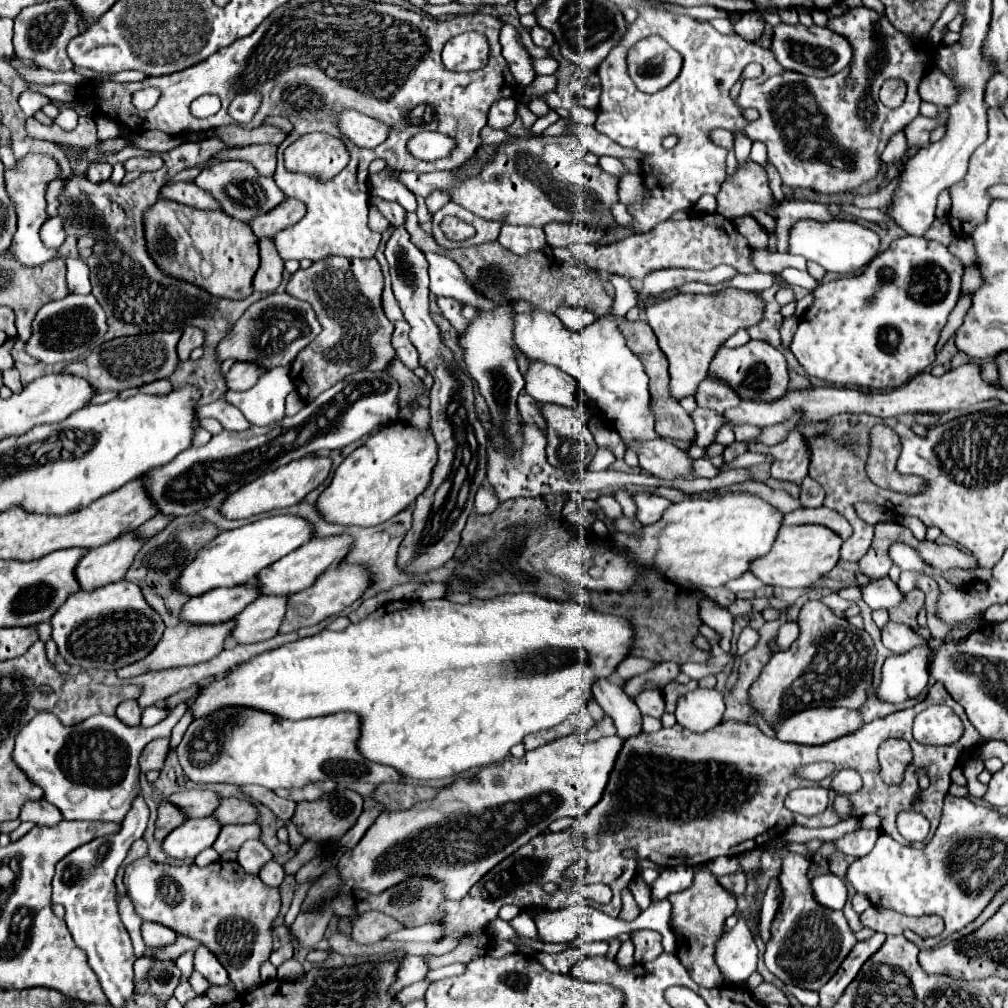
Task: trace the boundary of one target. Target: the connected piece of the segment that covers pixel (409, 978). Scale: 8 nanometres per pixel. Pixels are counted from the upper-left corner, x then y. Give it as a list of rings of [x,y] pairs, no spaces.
[[[408,956],[400,968],[400,976],[396,980],[396,984],[392,984],[392,990],[390,992],[400,992],[404,986],[416,982],[416,980],[422,980],[428,972],[428,964],[426,964],[426,958],[428,956]]]

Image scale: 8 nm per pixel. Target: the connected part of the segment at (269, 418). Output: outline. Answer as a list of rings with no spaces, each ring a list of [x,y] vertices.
[[[272,368],[260,376],[254,388],[246,392],[228,392],[230,404],[238,406],[248,422],[256,426],[266,426],[282,420],[284,400],[294,390],[288,368]]]

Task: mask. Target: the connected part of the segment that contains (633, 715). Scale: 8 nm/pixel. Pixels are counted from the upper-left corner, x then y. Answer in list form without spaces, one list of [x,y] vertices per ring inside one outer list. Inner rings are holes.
[[[598,680],[592,686],[592,694],[594,700],[602,706],[602,710],[614,720],[618,736],[622,740],[628,740],[628,736],[636,736],[642,732],[640,710],[622,686],[612,684],[610,680]]]

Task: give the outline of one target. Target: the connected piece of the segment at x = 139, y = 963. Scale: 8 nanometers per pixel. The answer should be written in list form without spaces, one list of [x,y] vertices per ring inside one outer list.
[[[138,958],[134,964],[134,974],[136,974],[136,988],[140,988],[140,992],[144,992],[144,988],[148,988],[146,984],[146,976],[152,968],[154,960],[152,958]]]

